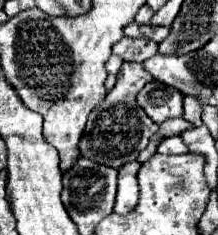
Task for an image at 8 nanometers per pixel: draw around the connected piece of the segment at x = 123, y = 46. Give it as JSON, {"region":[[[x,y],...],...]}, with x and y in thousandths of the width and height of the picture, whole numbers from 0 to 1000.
{"region":[[[564,157],[546,183],[518,191],[518,226],[546,234],[564,260],[619,260],[619,268],[656,268],[665,251],[702,243],[720,226],[720,183],[702,183],[702,166],[601,166],[601,157]]]}

